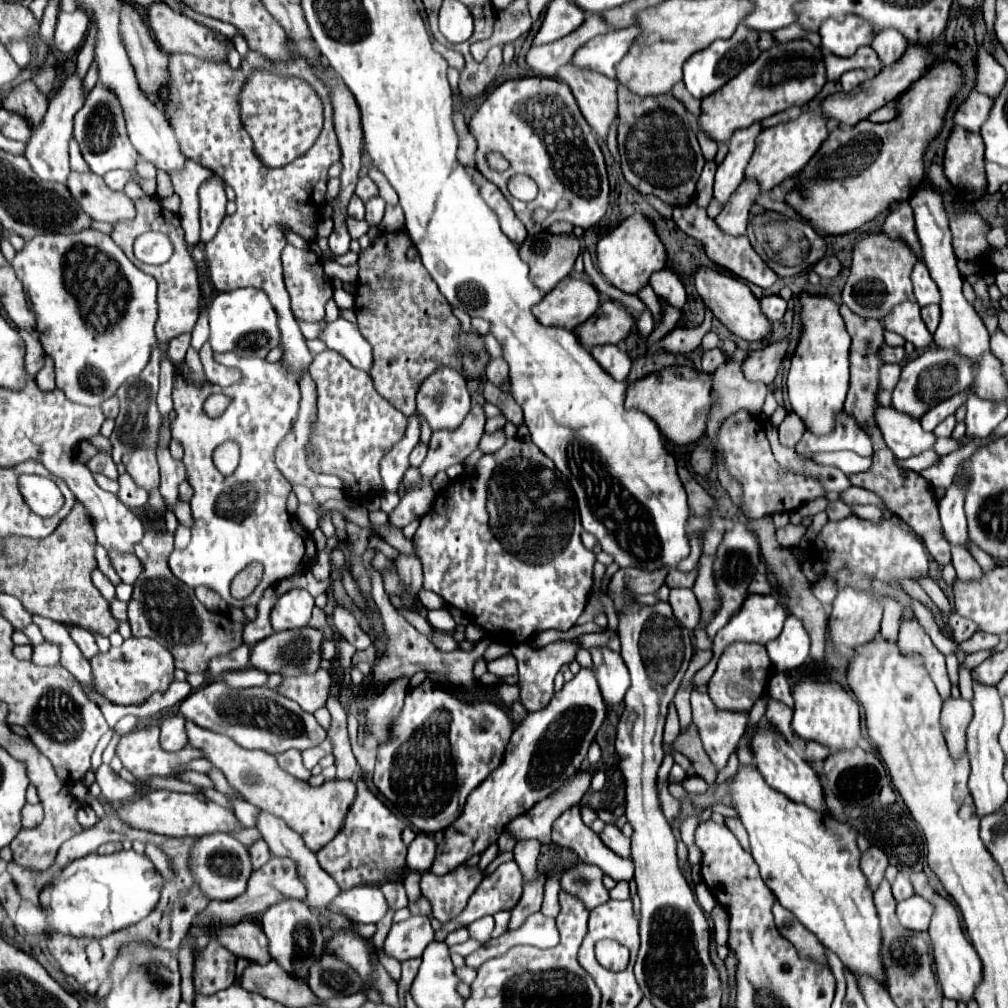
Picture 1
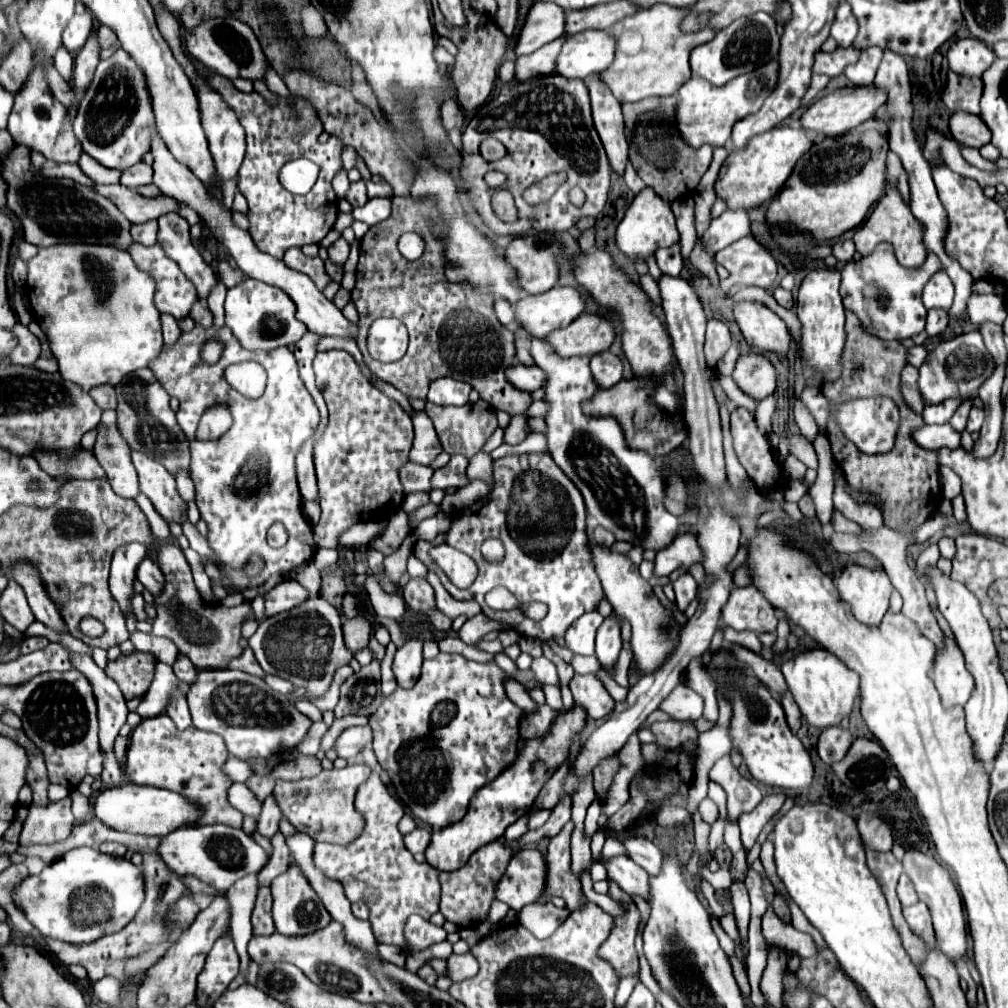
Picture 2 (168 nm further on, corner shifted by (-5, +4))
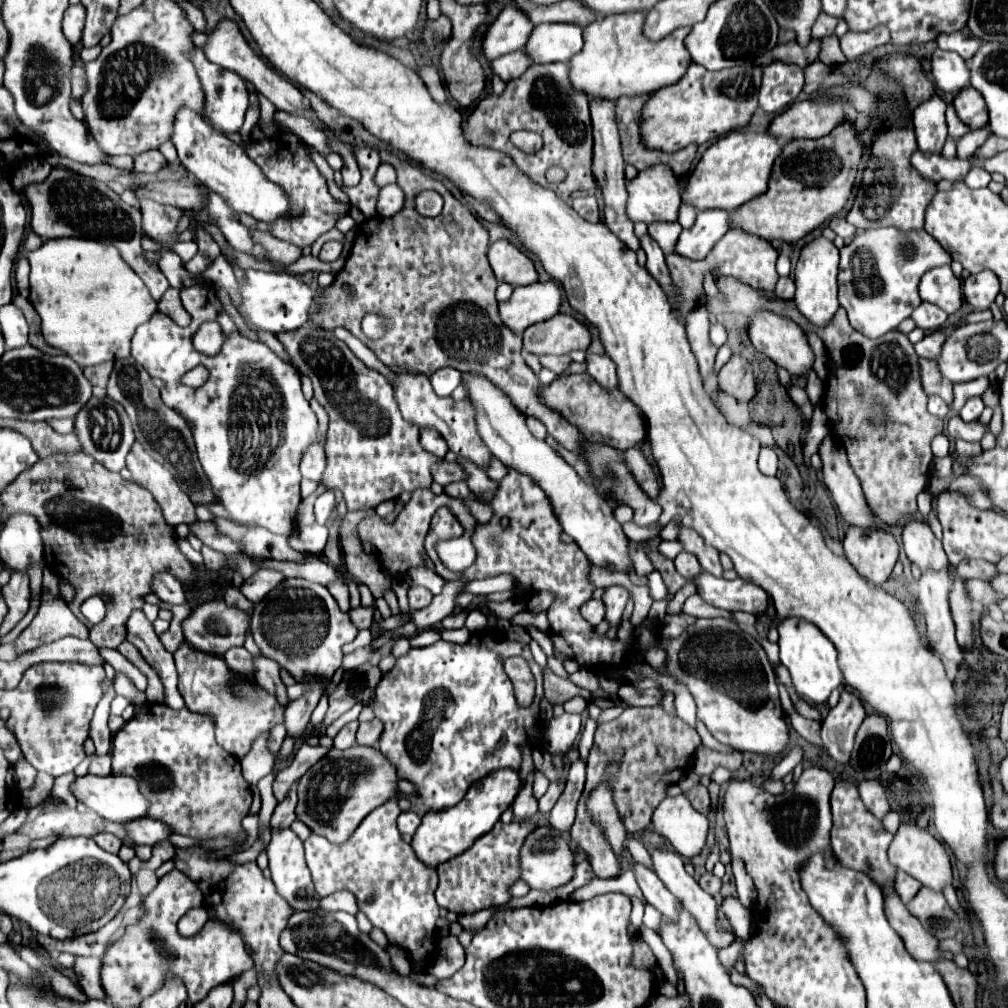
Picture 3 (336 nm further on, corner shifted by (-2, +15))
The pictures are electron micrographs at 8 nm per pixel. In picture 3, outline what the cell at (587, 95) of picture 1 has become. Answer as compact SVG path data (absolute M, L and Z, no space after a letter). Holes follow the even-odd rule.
M593 100L591 102L591 124L593 124L593 176L595 176L595 182L603 194L603 202L605 202L603 222L631 250L637 250L639 238L633 234L633 222L629 220L629 216L625 212L625 204L627 204L625 174L623 174L625 162L621 156L619 130L617 130L617 122L615 122L615 104L609 100Z

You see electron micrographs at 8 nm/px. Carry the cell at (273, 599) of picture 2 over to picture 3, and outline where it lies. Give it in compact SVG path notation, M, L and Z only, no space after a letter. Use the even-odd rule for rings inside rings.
M261 568L257 570L253 576L249 576L247 580L243 580L241 584L241 594L251 600L251 602L261 602L265 598L267 592L271 592L285 576L277 570L271 570L271 568Z

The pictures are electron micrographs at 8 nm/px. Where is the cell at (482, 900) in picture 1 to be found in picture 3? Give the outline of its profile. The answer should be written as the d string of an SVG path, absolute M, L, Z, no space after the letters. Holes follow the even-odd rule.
M541 826L541 828L535 828L527 836L527 840L525 840L523 848L521 848L521 870L523 870L523 880L531 888L553 890L553 888L565 886L565 884L569 884L573 880L575 854L569 848L569 842L561 832L557 832L555 828L549 828L549 826Z

